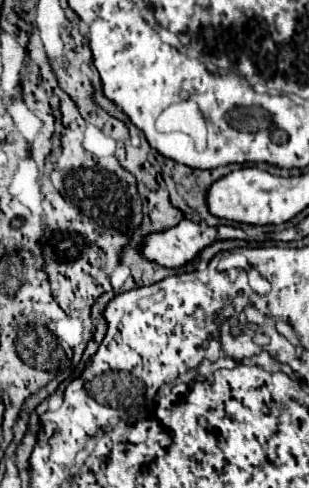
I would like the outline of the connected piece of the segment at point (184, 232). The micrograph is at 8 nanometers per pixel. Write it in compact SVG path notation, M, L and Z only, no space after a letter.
M182 221L176 227L172 227L170 231L164 231L164 233L158 233L158 235L148 235L146 241L144 241L142 253L144 253L146 259L156 261L164 267L184 267L186 263L194 261L212 243L228 239L242 240L242 237L244 237L244 231L238 227L227 225L204 227L204 225L198 225L198 223L192 223L192 221Z

